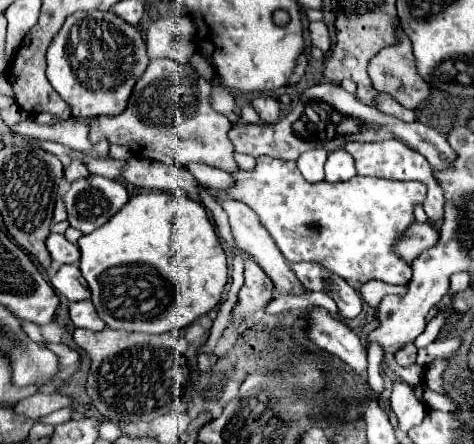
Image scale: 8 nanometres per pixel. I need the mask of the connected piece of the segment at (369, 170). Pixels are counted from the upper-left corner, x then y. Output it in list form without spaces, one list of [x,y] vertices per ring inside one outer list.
[[[384,140],[384,142],[348,142],[344,146],[352,158],[356,160],[356,170],[360,176],[376,176],[376,178],[386,178],[386,180],[420,180],[428,188],[428,198],[426,198],[426,216],[434,222],[442,220],[442,206],[444,206],[444,194],[438,182],[432,176],[430,164],[424,156],[402,144],[400,140]]]

